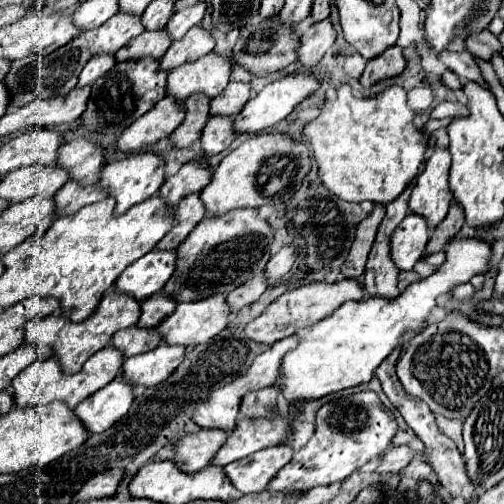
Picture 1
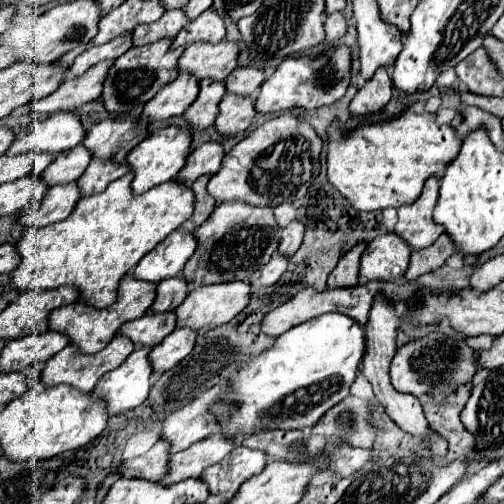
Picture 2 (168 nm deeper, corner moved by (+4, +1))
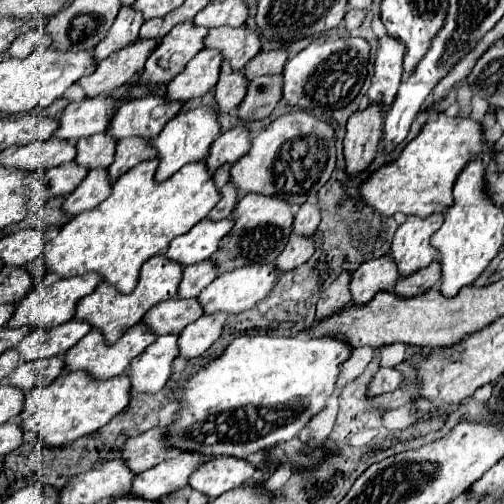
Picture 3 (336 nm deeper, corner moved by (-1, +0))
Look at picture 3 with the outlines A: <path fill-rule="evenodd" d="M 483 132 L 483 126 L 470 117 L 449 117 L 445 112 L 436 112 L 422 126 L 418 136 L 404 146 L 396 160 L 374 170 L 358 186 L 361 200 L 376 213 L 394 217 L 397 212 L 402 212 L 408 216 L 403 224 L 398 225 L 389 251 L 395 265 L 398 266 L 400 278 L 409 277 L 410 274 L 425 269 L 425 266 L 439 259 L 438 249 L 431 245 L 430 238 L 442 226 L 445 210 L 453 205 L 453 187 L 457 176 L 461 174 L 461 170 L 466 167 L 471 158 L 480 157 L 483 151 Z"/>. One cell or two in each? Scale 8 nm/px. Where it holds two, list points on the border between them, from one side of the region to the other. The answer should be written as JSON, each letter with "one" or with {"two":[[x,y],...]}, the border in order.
{"A":{"two":[[444,213],[434,212],[423,217],[413,214],[407,215]]}}

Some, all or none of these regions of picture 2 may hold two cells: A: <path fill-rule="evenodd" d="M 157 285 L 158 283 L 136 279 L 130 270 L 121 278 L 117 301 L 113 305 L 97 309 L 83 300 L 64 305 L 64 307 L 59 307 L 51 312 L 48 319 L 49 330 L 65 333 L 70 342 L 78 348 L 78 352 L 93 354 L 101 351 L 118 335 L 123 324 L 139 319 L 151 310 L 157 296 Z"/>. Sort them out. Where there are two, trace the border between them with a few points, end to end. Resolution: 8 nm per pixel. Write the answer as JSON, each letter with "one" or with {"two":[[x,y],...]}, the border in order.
{"A":"one"}

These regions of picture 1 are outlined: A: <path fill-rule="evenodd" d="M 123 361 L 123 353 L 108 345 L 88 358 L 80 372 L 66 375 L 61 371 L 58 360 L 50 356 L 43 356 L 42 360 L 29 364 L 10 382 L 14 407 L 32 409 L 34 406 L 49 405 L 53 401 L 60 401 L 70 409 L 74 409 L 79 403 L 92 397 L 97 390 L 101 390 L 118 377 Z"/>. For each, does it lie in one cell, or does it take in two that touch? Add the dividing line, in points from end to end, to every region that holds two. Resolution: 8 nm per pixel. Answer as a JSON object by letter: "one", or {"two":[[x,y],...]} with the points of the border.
{"A":"one"}

